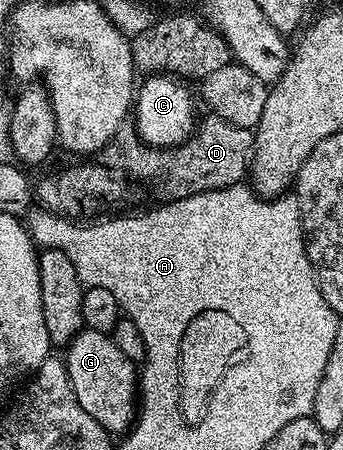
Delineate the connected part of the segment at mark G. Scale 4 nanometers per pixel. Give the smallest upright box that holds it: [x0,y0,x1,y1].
[64,327,140,434]

